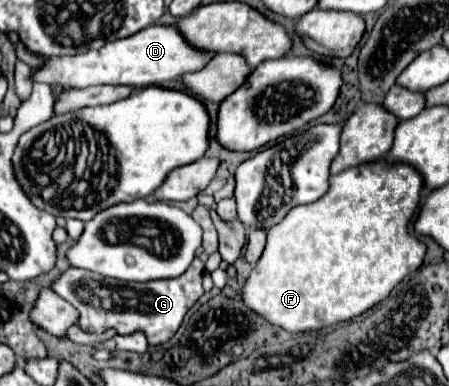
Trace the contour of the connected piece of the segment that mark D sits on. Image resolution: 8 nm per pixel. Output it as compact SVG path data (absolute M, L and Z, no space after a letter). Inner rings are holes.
M152 25L128 39L106 43L98 51L76 53L72 57L52 57L44 61L44 67L32 73L34 81L46 85L62 85L68 89L86 89L90 85L134 85L148 87L182 77L192 71L200 71L216 53L192 47L184 35L172 25Z

